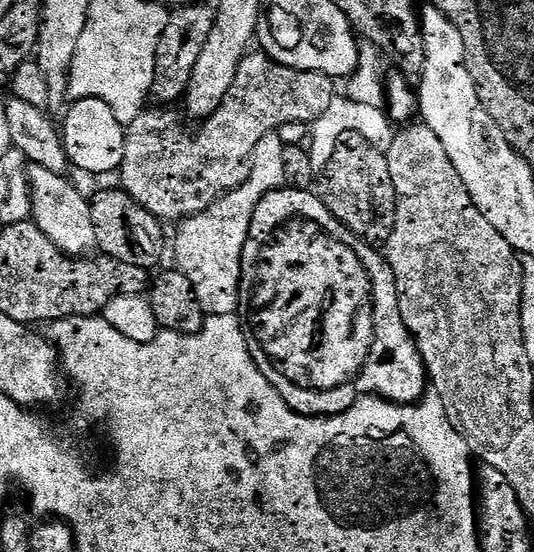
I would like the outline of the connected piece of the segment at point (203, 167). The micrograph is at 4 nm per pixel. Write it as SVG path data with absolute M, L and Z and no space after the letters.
M249 53L238 65L234 85L201 131L187 131L172 109L145 109L122 135L119 186L161 221L183 221L236 191L252 172L252 154L262 137L287 123L311 125L337 98L337 84L317 71L283 67L263 53Z

